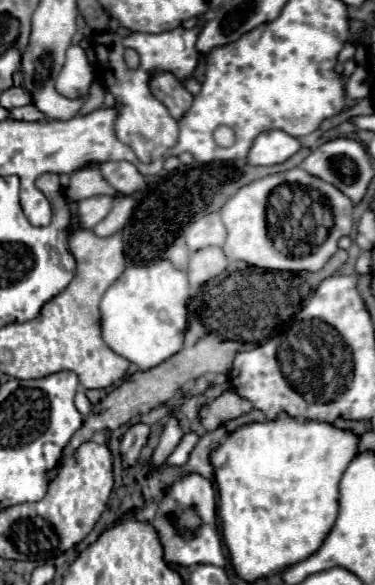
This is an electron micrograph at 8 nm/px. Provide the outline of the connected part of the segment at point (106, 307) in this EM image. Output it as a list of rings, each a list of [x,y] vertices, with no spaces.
[[[188,225],[182,228],[182,231],[176,237],[176,241],[168,247],[166,257],[176,259],[178,251],[180,251],[180,259],[182,261],[170,261],[170,259],[160,259],[158,263],[150,265],[150,267],[126,267],[126,271],[122,273],[122,277],[104,293],[102,303],[100,303],[100,315],[102,315],[102,339],[106,341],[106,345],[116,351],[118,355],[126,357],[130,363],[136,363],[140,369],[150,369],[156,367],[158,363],[162,363],[164,359],[172,357],[174,353],[178,353],[182,349],[182,341],[184,341],[184,331],[186,331],[186,301],[198,295],[206,283],[200,285],[199,290],[190,291],[188,287],[188,261],[190,255],[194,251],[190,251],[184,236],[186,236]]]

